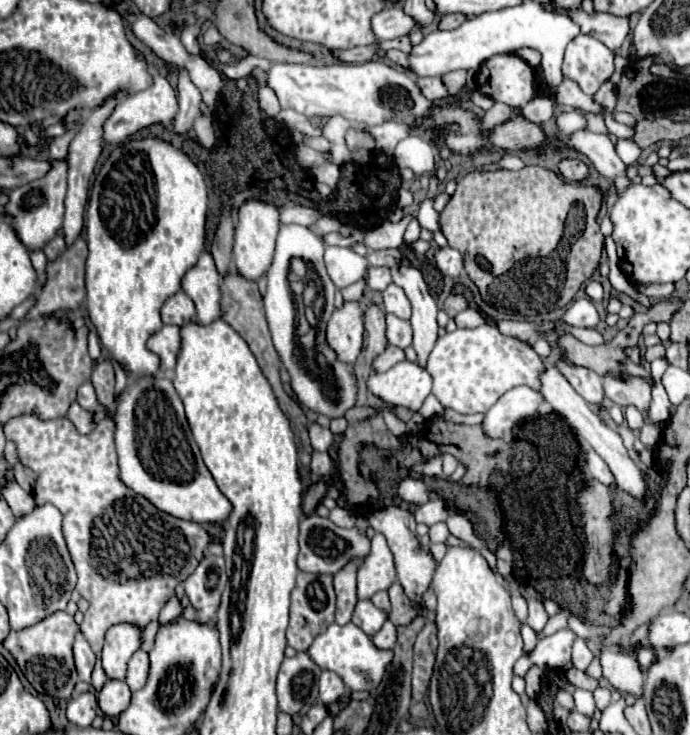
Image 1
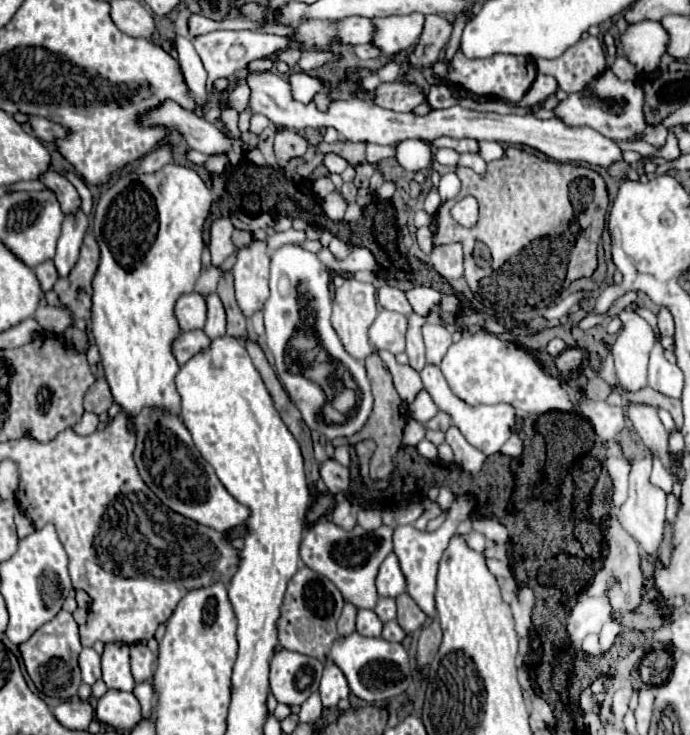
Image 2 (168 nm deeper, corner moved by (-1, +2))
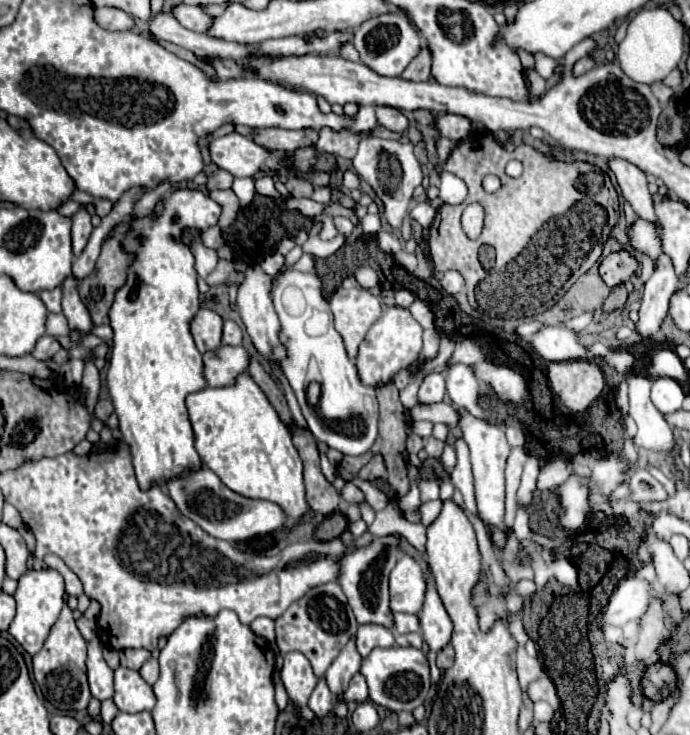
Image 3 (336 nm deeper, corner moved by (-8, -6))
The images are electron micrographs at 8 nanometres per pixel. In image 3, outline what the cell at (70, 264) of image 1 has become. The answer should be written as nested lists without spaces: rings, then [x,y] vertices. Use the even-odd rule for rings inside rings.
[[[110,236],[102,244],[94,274],[84,278],[78,286],[96,326],[108,324],[108,310],[114,302],[114,292],[126,284],[126,264],[130,264],[130,256],[122,252],[122,242],[116,236]]]

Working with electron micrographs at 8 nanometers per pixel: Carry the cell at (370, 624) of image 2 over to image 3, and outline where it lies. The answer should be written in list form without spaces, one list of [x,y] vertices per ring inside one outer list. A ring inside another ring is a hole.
[[[366,624],[356,632],[356,648],[362,658],[366,658],[374,648],[392,648],[394,644],[394,634],[384,626]]]

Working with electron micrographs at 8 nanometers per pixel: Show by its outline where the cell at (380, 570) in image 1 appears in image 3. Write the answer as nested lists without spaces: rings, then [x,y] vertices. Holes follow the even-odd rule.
[[[402,556],[390,572],[390,608],[392,612],[418,614],[424,604],[426,576],[424,568],[410,556]]]

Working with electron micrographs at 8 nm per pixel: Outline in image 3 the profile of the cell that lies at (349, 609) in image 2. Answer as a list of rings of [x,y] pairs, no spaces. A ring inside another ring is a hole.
[[[352,638],[342,648],[338,658],[332,662],[328,672],[324,674],[328,686],[334,694],[334,714],[340,716],[340,718],[344,718],[348,714],[348,704],[346,704],[346,700],[342,700],[342,692],[346,692],[346,684],[360,670],[360,664],[362,664],[362,658],[360,658],[360,654],[356,650],[356,642]]]

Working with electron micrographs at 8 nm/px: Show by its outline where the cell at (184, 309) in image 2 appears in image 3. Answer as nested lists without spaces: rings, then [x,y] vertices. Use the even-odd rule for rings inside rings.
[[[200,310],[190,322],[190,328],[200,354],[214,352],[222,346],[222,318],[214,310]]]

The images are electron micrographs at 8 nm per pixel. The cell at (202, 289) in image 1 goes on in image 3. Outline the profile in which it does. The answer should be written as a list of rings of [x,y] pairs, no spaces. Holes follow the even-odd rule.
[[[232,320],[224,322],[222,344],[230,344],[230,346],[240,346],[242,344],[242,328],[236,322],[232,322]]]

